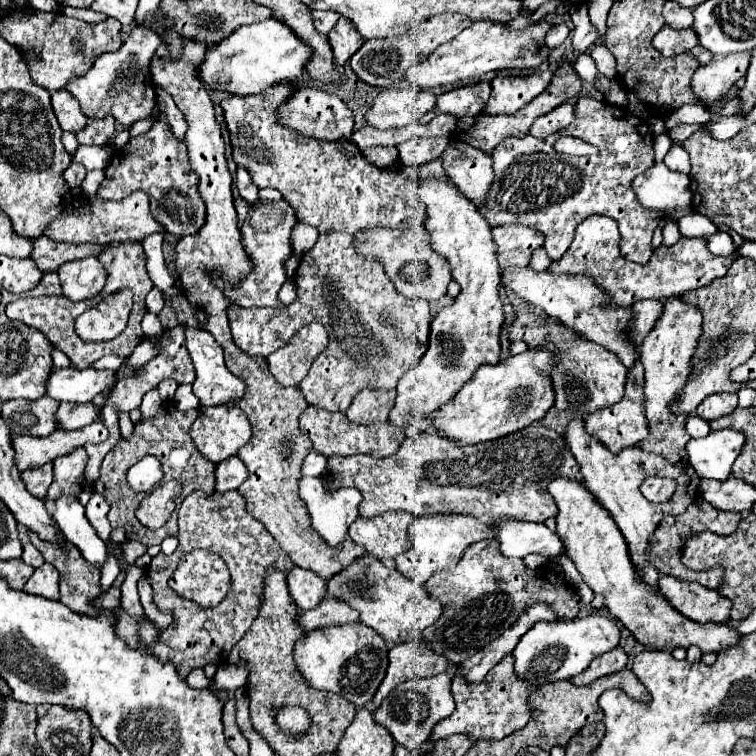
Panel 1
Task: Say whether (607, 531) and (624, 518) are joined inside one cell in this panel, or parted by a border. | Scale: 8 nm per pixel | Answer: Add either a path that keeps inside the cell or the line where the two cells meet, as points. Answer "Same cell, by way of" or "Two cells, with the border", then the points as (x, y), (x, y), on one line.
Two cells, with the border (583, 481), (585, 488), (593, 494), (594, 499), (597, 499), (597, 502), (613, 517), (615, 524), (627, 541), (633, 564), (641, 575)

